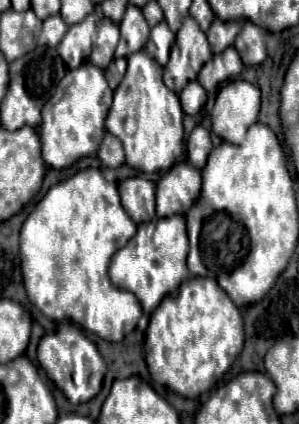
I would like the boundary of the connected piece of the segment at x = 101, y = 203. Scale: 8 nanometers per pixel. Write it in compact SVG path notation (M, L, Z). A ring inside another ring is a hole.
M80 170L52 186L20 230L22 278L30 302L54 322L68 320L104 340L120 342L136 326L142 310L132 294L112 286L108 262L132 234L136 222L124 212L116 184L104 180L100 170Z

